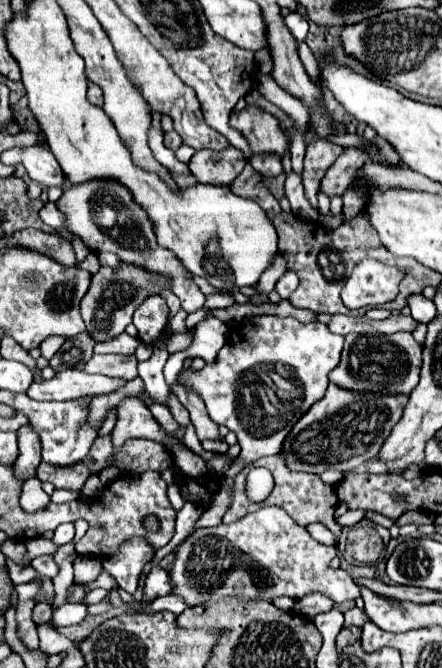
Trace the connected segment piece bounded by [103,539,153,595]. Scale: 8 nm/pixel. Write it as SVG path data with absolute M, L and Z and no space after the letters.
M131 539L123 545L123 551L119 551L117 557L103 559L103 565L117 579L119 587L131 595L137 591L143 565L149 563L151 557L153 553L143 545L143 539Z

